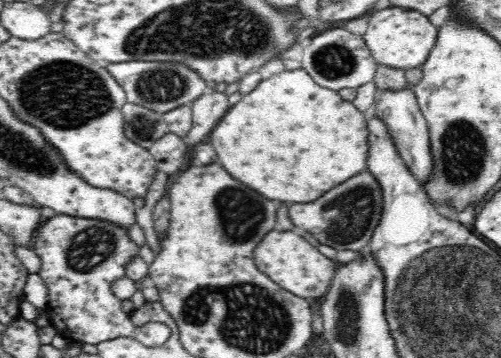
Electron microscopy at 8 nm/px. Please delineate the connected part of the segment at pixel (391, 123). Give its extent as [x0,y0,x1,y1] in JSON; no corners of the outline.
[374,85,433,183]

